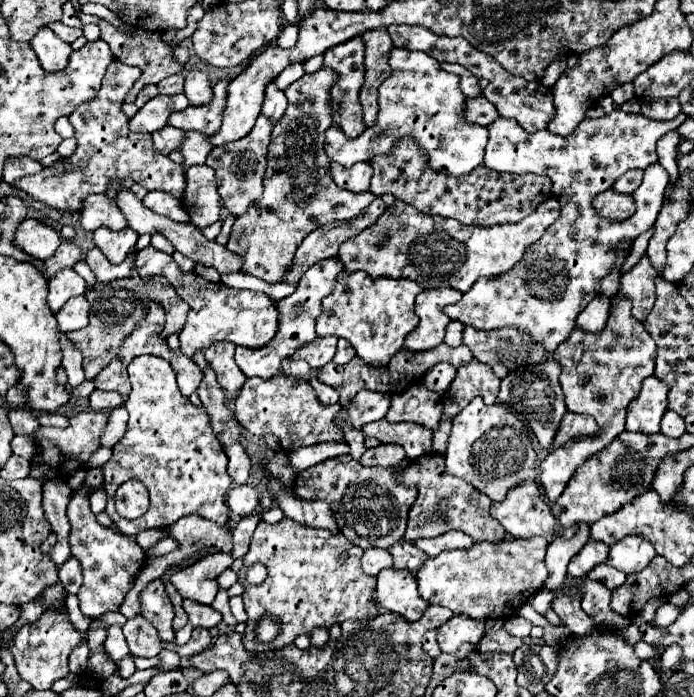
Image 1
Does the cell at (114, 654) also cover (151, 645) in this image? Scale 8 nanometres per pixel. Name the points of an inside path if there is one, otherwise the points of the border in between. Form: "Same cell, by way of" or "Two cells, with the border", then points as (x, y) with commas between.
Two cells, with the border (122, 627), (122, 631), (125, 635), (125, 640), (128, 644), (130, 653)

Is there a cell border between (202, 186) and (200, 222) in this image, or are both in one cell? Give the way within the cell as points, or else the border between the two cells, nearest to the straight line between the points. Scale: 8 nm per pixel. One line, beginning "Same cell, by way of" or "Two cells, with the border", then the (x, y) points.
Same cell, by way of (210, 205)

